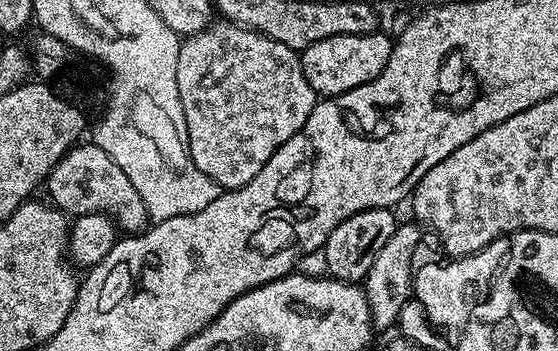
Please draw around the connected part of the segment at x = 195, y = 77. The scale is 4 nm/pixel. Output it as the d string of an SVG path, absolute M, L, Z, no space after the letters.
M224 18L214 19L199 34L182 39L175 78L179 82L183 118L187 118L191 158L195 166L199 166L199 170L203 170L203 174L215 181L221 190L247 186L247 182L251 182L251 178L271 162L271 154L275 154L283 142L299 134L319 99L303 74L298 53L283 46L283 42L275 42L275 38L267 38Z

